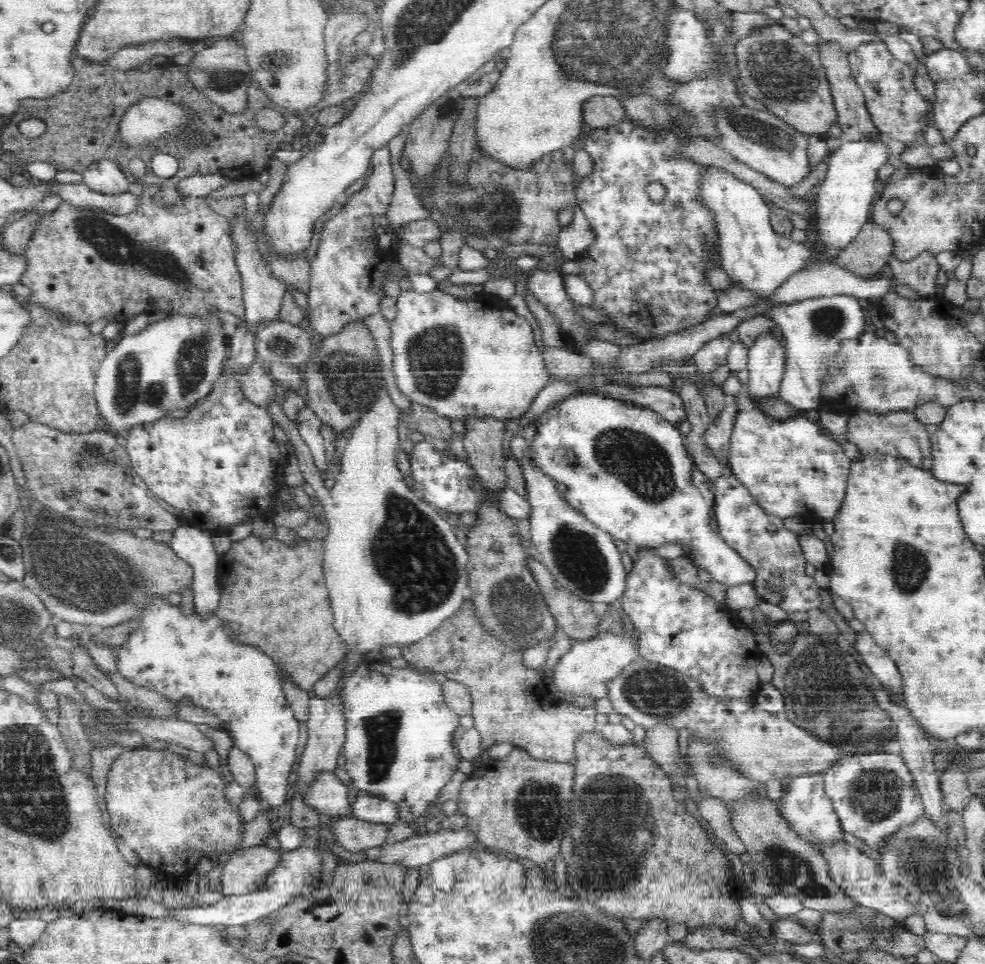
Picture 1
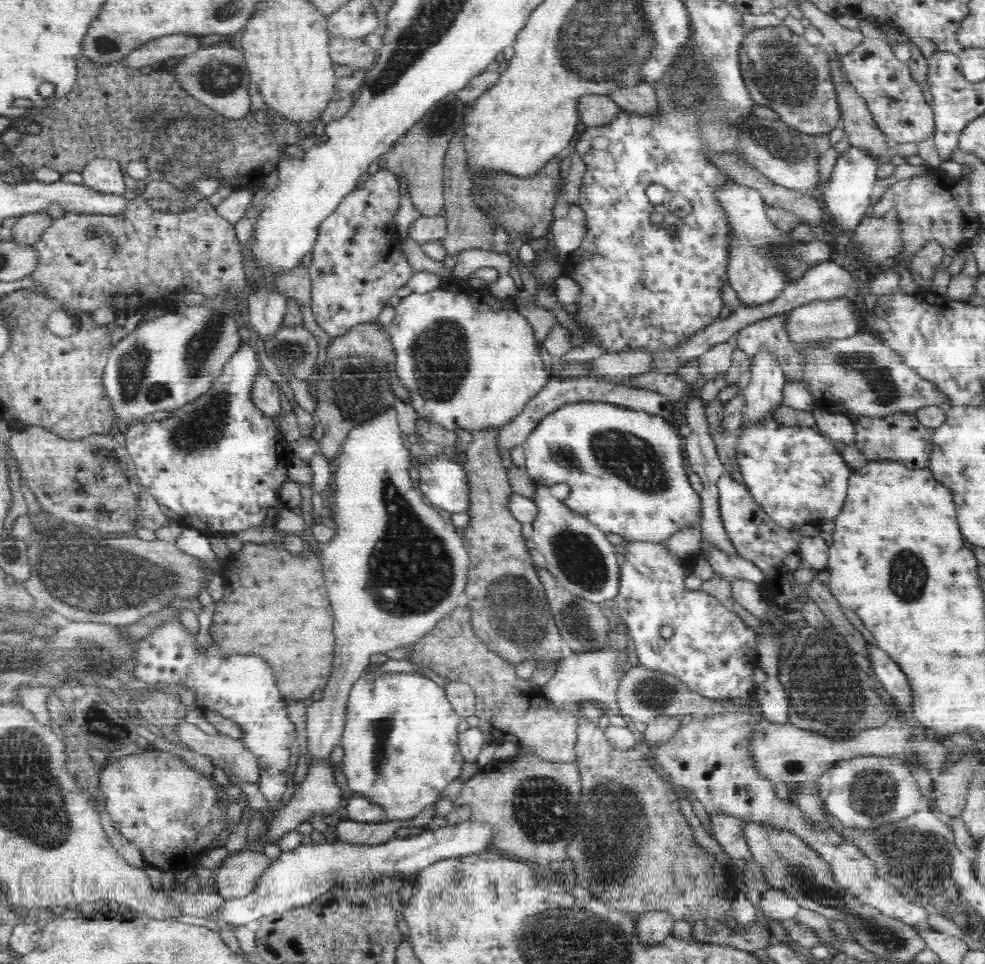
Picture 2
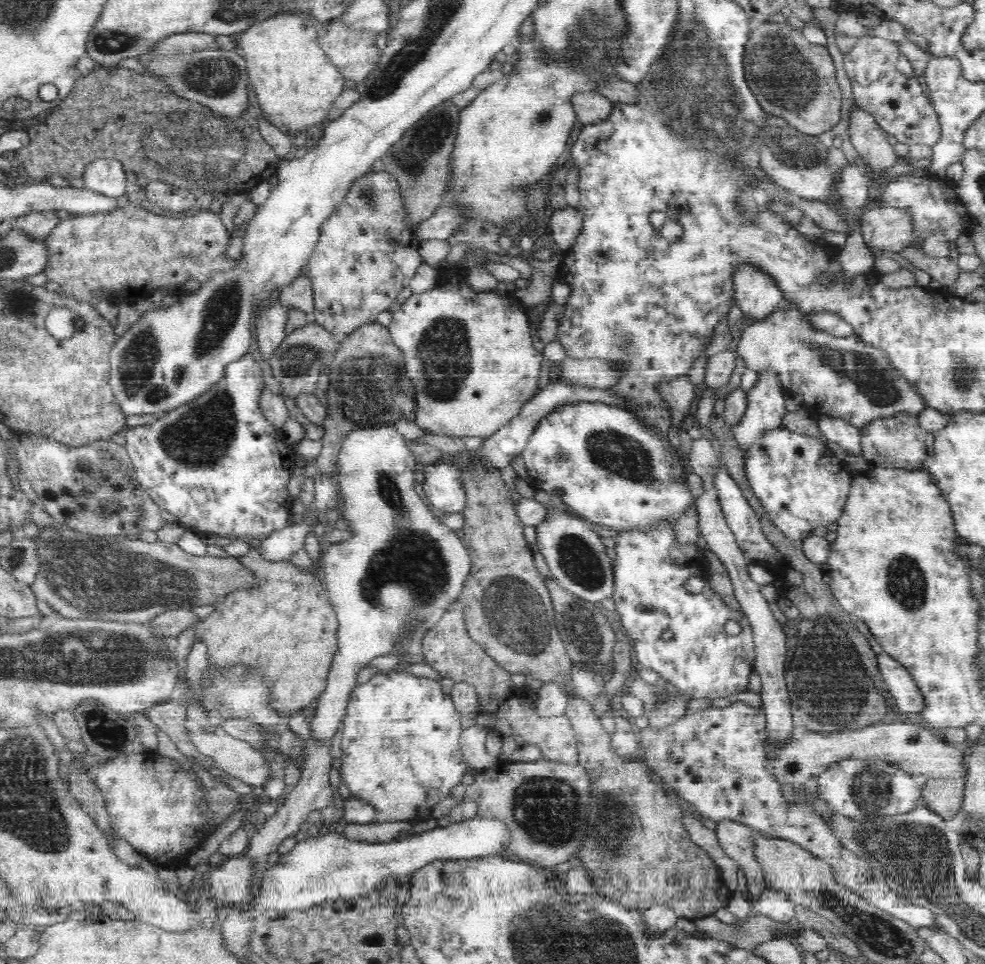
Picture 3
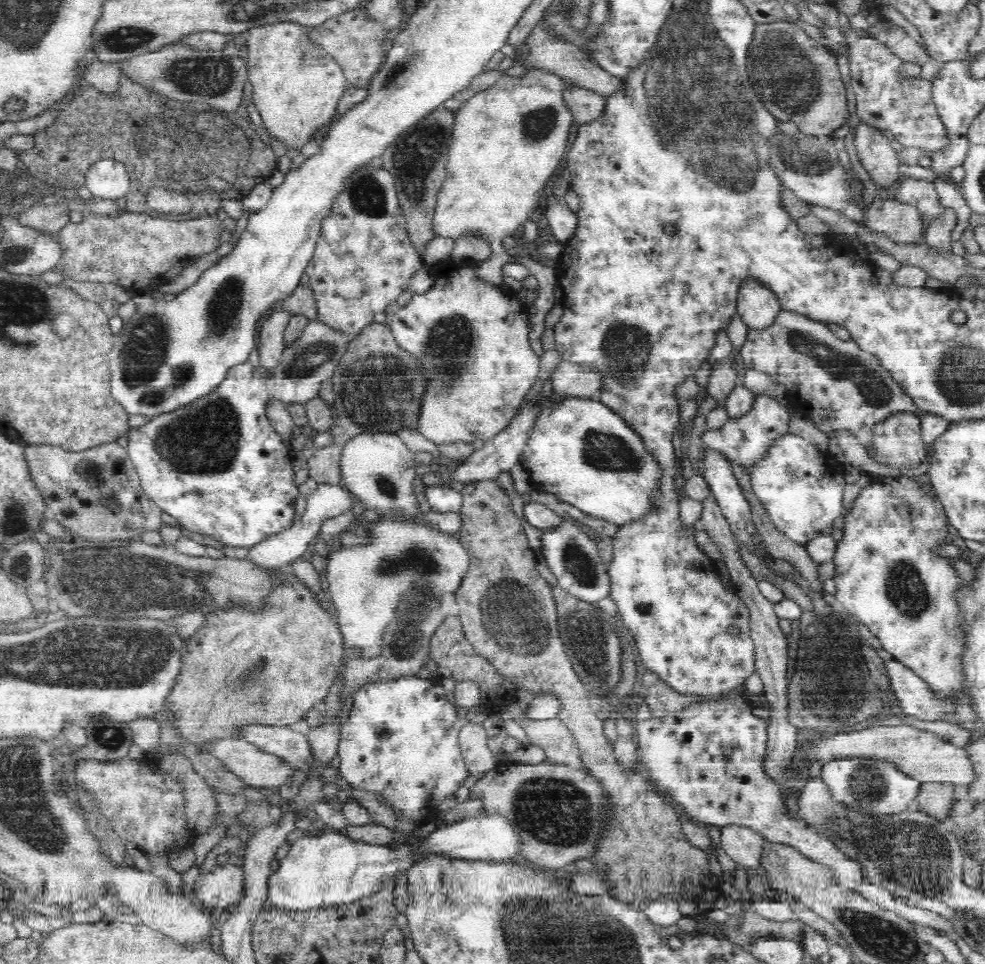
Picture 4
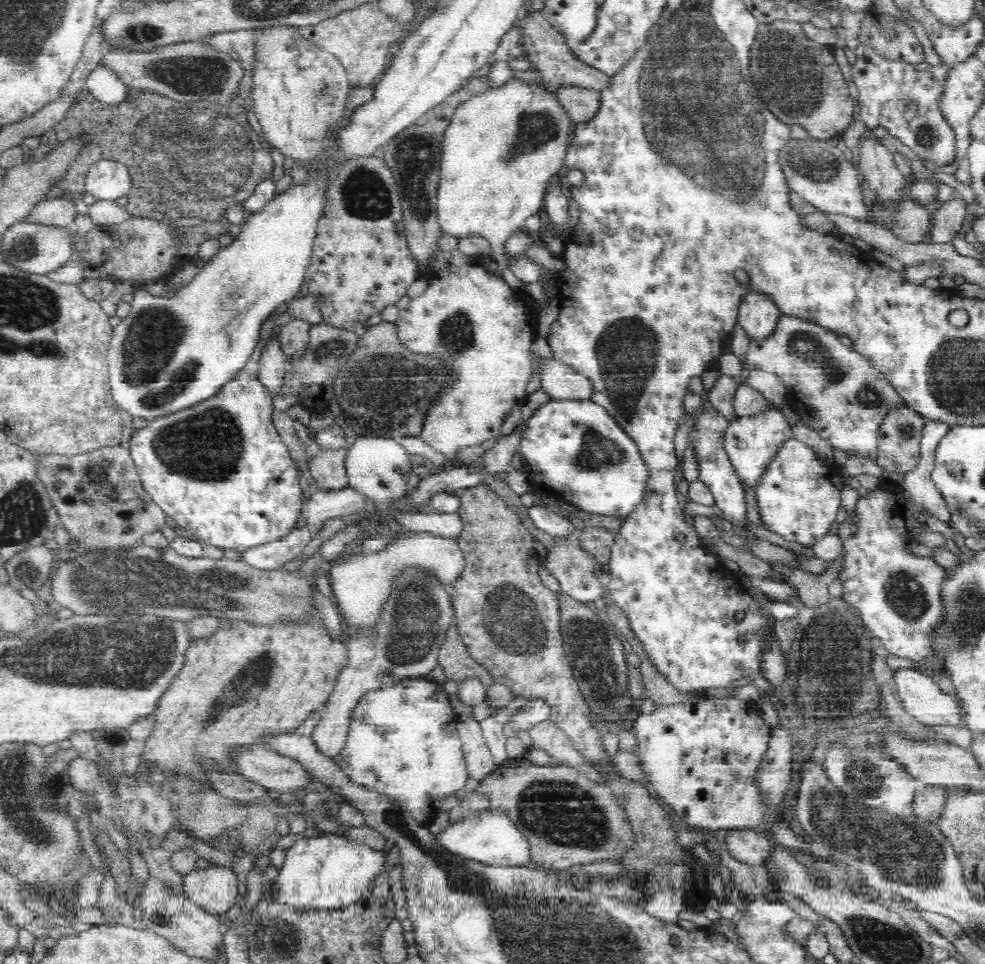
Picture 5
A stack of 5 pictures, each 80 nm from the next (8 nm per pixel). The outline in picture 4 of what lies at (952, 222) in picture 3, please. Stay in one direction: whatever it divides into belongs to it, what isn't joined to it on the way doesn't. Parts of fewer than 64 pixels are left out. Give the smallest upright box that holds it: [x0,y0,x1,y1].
[890,177,943,225]

